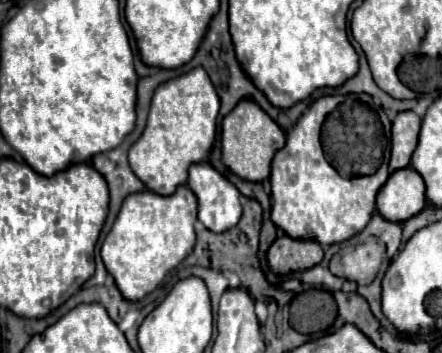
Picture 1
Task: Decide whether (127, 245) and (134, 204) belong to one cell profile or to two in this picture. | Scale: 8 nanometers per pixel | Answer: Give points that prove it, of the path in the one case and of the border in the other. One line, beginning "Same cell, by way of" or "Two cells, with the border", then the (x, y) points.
Same cell, by way of (136, 215)

